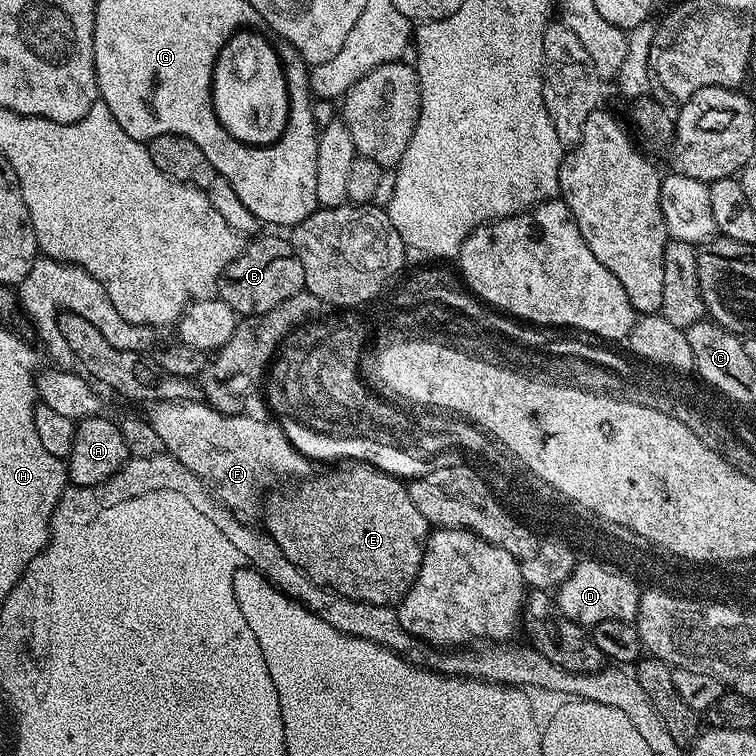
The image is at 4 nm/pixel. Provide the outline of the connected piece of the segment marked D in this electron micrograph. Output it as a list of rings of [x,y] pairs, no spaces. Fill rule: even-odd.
[[[581,559],[574,566],[570,578],[566,578],[566,582],[562,582],[560,587],[555,589],[554,607],[566,618],[585,626],[606,622],[606,618],[635,621],[641,591],[639,583],[630,577],[622,578],[621,575],[615,575],[608,565],[599,559]]]

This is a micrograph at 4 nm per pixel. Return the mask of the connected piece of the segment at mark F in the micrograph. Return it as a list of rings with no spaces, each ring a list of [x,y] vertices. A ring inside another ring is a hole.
[[[162,400],[147,412],[148,423],[164,443],[163,451],[182,462],[237,518],[261,515],[262,501],[275,476],[304,476],[308,472],[307,458],[288,441],[289,433],[271,419],[220,412],[200,400]]]

